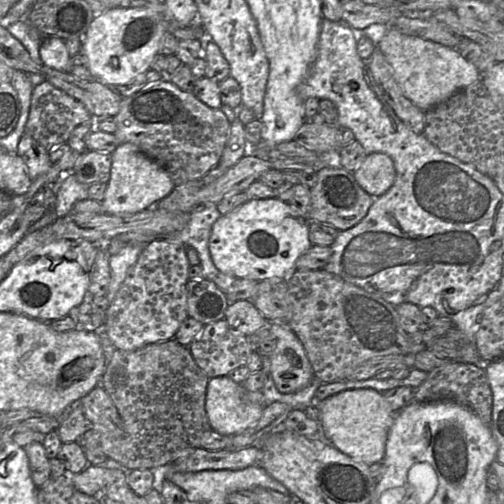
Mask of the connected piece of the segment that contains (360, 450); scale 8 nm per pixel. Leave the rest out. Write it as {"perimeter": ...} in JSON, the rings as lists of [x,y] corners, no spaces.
{"perimeter":[[[371,388],[345,390],[318,404],[321,411],[320,423],[329,443],[354,460],[369,466],[384,459],[395,412],[382,393]]]}

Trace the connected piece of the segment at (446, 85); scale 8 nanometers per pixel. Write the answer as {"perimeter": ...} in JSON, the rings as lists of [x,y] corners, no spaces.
{"perimeter":[[[373,24],[360,30],[369,37],[391,65],[404,96],[417,108],[427,111],[454,93],[481,79],[477,68],[456,50],[417,35],[406,35],[385,24]]]}

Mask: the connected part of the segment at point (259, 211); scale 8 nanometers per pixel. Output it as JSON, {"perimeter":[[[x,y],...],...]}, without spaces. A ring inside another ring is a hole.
{"perimeter":[[[276,197],[248,200],[215,221],[208,244],[210,256],[219,271],[238,279],[257,282],[287,279],[288,273],[296,270],[294,267],[297,259],[312,246],[308,225],[307,215],[298,215],[287,203]]]}

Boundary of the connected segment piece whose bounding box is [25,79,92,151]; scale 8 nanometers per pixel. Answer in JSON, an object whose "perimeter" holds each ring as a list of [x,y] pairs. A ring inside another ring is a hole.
{"perimeter":[[[45,79],[34,86],[25,132],[30,134],[49,151],[55,145],[66,143],[71,132],[77,126],[90,119],[91,116],[92,114],[82,102],[76,100]]]}

